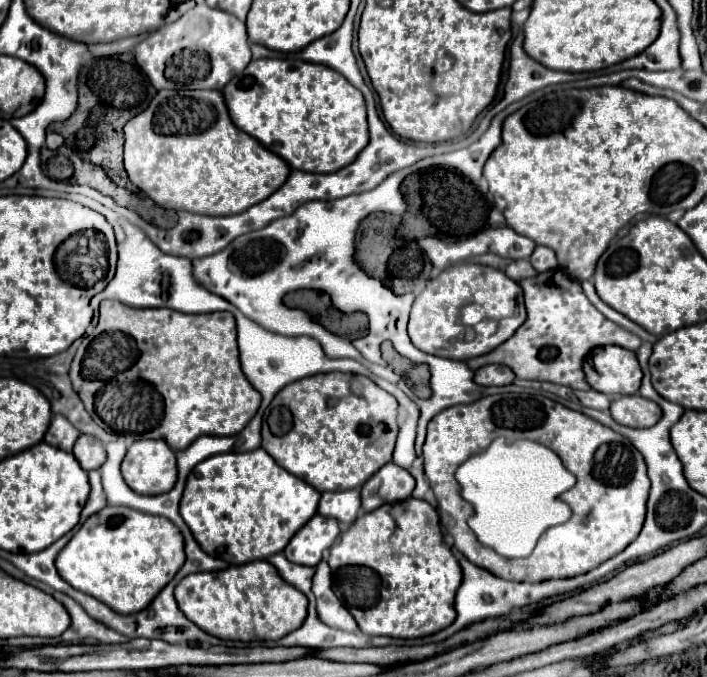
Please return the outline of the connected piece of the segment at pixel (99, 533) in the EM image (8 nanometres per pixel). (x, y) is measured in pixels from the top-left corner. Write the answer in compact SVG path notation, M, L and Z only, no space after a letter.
M113 505L91 515L55 561L59 575L71 587L93 595L117 613L143 611L183 563L183 537L169 519Z

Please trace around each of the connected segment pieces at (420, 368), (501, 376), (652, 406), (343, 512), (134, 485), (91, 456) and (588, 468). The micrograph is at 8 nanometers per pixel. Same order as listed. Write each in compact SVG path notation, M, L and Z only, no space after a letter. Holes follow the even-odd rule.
M383 341L381 343L381 353L383 353L383 359L391 365L391 369L397 375L405 377L405 381L409 383L409 387L413 389L413 393L419 399L429 399L431 397L429 369L427 369L427 365L415 365L415 363L411 363L403 355L399 355L389 341Z
M485 365L475 371L475 381L479 385L509 385L513 383L515 375L509 367L505 365Z
M635 393L615 399L611 403L611 415L617 423L627 427L651 427L661 419L661 409L655 401L649 401Z
M349 489L349 491L335 491L335 493L323 493L319 501L317 513L323 517L335 517L337 521L353 523L359 517L361 511L361 491Z
M139 439L129 447L121 473L125 483L137 493L165 493L177 481L175 453L165 441Z
M81 435L73 447L73 455L85 471L99 469L105 463L105 445L93 435Z
M503 393L503 395L489 395L479 399L477 403L471 405L455 405L449 407L441 413L437 413L429 427L427 427L427 439L423 445L423 455L425 455L425 475L429 479L429 485L437 497L437 510L440 521L444 529L453 537L453 545L471 561L477 563L479 567L485 567L493 571L493 575L503 577L503 579L513 579L513 581L545 581L545 579L559 579L559 577L577 577L581 573L589 573L593 567L599 563L607 561L609 557L615 557L619 551L623 551L629 543L635 541L639 535L645 513L647 513L647 499L649 499L649 477L647 477L647 467L643 455L629 443L619 433L613 433L613 429L599 425L595 419L589 419L583 413L571 411L563 407L557 401L551 401L539 393ZM495 437L505 437L509 443L519 441L519 439L531 439L537 443L543 443L545 447L553 449L561 459L563 465L577 477L577 485L561 499L571 507L571 519L565 521L563 525L551 527L545 531L533 553L525 559L507 559L495 553L491 547L485 547L483 543L477 541L475 533L469 529L467 519L473 515L473 507L461 499L461 487L457 487L455 471L461 463L465 463L471 455L481 453Z

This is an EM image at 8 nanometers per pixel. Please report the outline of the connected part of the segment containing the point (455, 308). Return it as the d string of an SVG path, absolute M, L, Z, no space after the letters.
M477 263L451 265L435 279L429 279L413 301L409 321L411 341L425 353L457 361L489 353L507 341L525 321L527 313L521 290L501 269Z

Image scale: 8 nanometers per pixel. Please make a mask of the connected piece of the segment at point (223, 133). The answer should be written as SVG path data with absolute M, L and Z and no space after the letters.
M159 91L149 107L135 115L124 129L124 167L135 187L145 191L159 207L185 209L199 215L235 215L273 195L289 177L291 167L241 131L229 119L221 91Z

